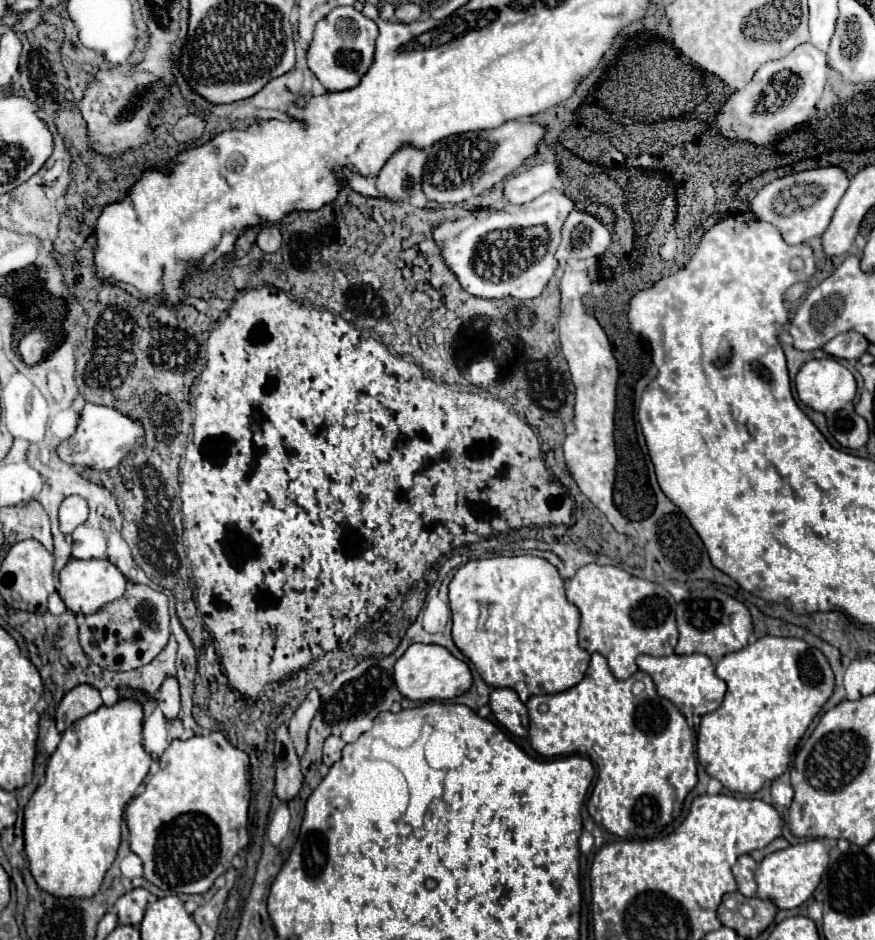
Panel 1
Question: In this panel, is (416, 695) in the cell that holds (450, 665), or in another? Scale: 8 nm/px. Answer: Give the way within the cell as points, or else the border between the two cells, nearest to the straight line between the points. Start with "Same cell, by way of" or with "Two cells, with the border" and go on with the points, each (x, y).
Same cell, by way of (430, 686)

